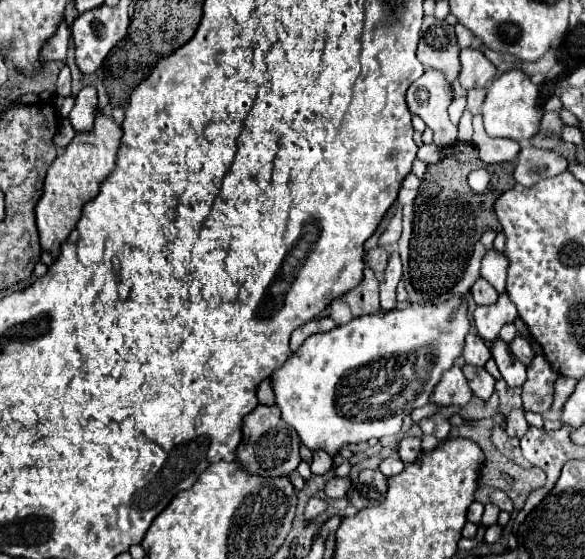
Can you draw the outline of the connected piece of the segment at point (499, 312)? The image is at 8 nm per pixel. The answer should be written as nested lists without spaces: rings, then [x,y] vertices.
[[[507,293],[499,295],[497,303],[493,305],[479,305],[473,313],[473,321],[479,331],[479,337],[485,341],[495,341],[499,329],[505,323],[513,323],[515,319],[517,319],[517,309]]]

